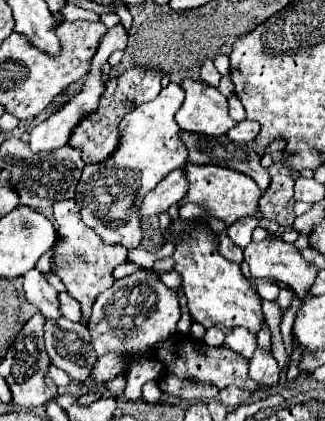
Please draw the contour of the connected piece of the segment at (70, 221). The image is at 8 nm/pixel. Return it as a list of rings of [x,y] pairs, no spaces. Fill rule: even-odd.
[[[73,199],[59,201],[57,205],[53,205],[53,219],[57,227],[57,237],[59,237],[55,243],[53,273],[61,277],[61,281],[67,287],[67,293],[81,303],[83,323],[87,323],[97,295],[113,285],[113,275],[111,275],[113,267],[127,261],[127,249],[121,245],[105,245],[103,239],[81,221],[79,205]]]

